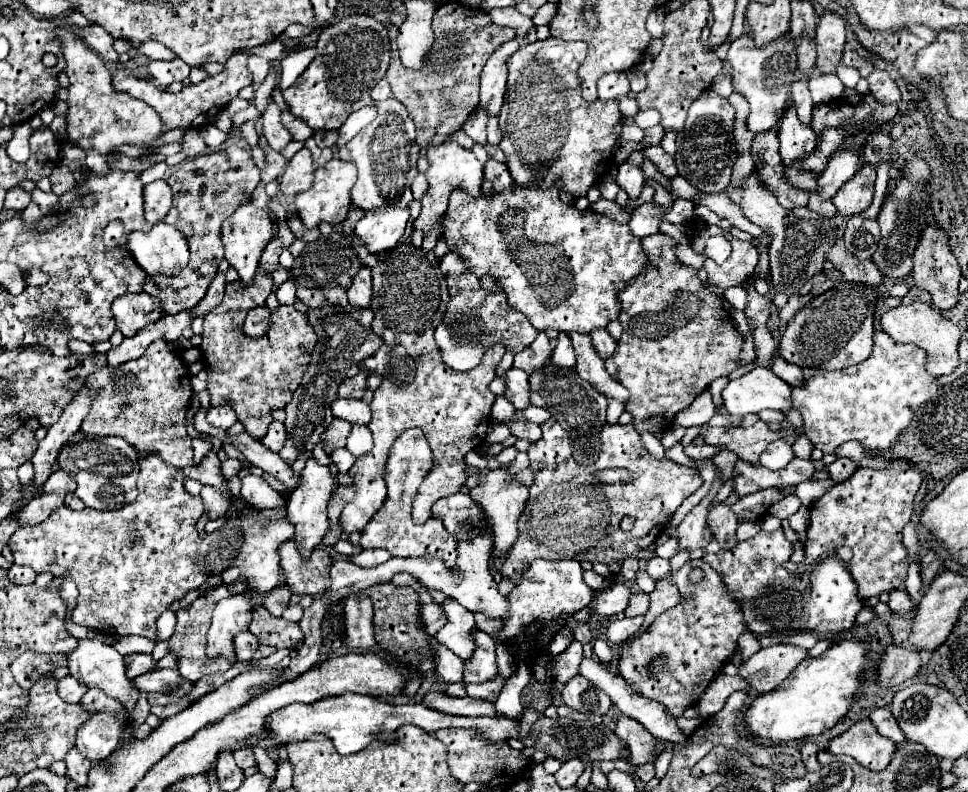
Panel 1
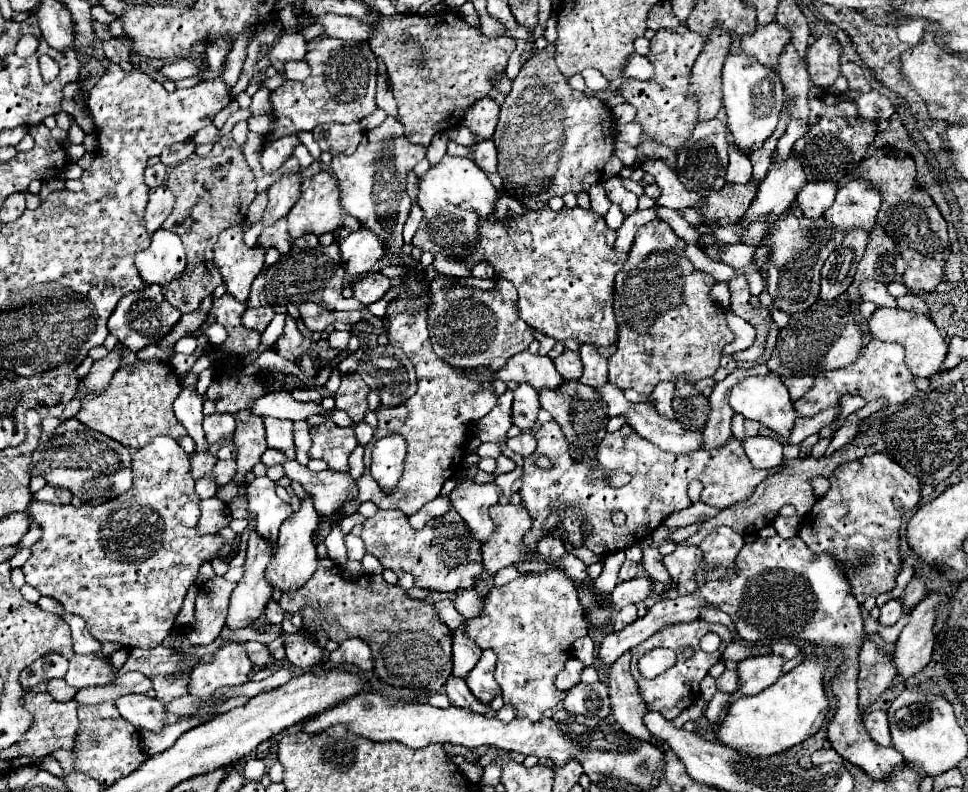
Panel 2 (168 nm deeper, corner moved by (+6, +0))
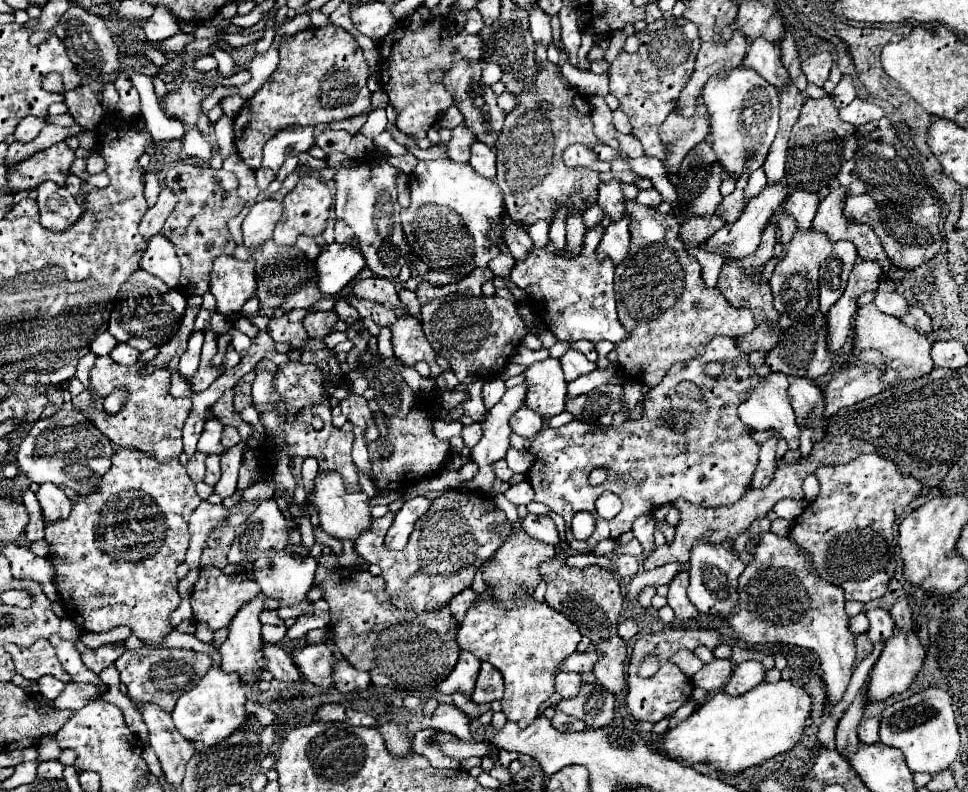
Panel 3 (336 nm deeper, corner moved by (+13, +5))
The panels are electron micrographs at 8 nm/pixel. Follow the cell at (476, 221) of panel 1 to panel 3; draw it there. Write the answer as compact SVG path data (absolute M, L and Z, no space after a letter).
M596 225L584 235L584 245L578 257L568 259L564 255L556 255L554 247L548 245L546 249L534 247L528 259L518 261L510 273L510 279L524 289L540 309L548 307L548 323L552 325L552 333L560 341L592 341L598 343L602 339L620 343L628 337L628 331L618 321L616 313L616 299L612 289L612 275L614 265L612 261L598 261L596 245L602 239L602 227Z

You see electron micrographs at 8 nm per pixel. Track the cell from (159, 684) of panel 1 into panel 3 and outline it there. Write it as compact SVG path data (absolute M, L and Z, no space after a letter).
M66 683L66 687L60 693L60 697L56 697L54 707L56 709L72 709L72 711L78 711L84 705L88 705L90 699L94 701L98 697L100 697L100 691L92 683Z

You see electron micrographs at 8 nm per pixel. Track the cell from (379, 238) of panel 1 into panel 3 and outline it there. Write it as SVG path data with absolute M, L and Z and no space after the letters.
M332 243L316 259L316 285L322 297L334 297L366 267L358 245Z

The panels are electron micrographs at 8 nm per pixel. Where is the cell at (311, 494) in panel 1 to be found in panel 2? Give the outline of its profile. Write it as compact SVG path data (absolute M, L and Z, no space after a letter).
M307 494L301 500L301 506L297 512L291 514L291 518L287 518L281 526L279 538L277 538L277 548L275 548L275 556L273 562L267 566L267 580L271 582L271 586L275 590L287 592L287 590L297 590L301 588L317 570L317 552L315 552L315 544L313 544L313 532L319 526L319 514L313 508L313 498L311 494Z

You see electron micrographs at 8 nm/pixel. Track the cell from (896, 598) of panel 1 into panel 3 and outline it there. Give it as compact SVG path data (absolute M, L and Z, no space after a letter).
M870 609L866 617L870 621L870 629L866 633L868 639L872 641L872 645L884 645L894 635L894 619L884 609Z

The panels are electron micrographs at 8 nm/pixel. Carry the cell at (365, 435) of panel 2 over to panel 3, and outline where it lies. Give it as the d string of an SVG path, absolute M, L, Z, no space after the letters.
M354 427L354 435L356 435L356 441L354 441L354 449L352 449L352 461L360 473L364 473L366 477L372 477L372 469L370 469L372 461L368 457L368 447L364 443L364 431Z

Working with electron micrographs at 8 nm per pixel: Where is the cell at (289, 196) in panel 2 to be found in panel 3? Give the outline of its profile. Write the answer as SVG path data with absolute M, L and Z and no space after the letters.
M264 199L264 201L256 203L242 223L244 247L252 249L252 247L258 247L264 241L268 241L272 237L276 223L282 217L282 211L284 211L284 205L274 199Z

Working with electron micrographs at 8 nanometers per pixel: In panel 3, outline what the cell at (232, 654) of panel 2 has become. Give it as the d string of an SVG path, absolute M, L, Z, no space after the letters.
M214 665L192 691L184 693L172 711L172 721L176 729L186 739L200 741L204 745L216 745L224 737L230 737L234 731L244 727L248 717L250 713L246 711L246 693L242 681L238 679L238 675L222 673L218 665Z

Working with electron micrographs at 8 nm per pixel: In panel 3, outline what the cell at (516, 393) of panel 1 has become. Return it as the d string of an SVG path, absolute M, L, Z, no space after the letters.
M520 407L514 415L512 415L512 419L510 419L510 427L512 427L512 431L516 433L516 435L520 435L520 437L524 437L524 439L532 439L532 437L536 437L538 433L540 433L540 429L542 429L542 417L536 413L536 411L532 411L530 407Z

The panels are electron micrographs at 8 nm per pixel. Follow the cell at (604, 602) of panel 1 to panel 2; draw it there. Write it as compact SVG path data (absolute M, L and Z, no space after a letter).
M633 578L633 580L627 580L627 582L619 582L615 586L615 590L609 594L609 604L615 608L615 610L621 610L623 606L631 604L631 602L641 602L649 596L651 592L651 580L649 578Z

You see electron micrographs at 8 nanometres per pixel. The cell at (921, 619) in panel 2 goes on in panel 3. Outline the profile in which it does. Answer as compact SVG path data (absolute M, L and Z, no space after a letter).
M906 629L896 631L894 637L888 641L888 645L884 645L884 649L882 649L876 665L872 667L872 671L868 675L868 681L866 681L868 703L886 701L892 695L904 693L912 685L916 673L922 669L924 655L926 655L924 647L922 647L922 643L920 643L920 639L918 639L918 635L914 631L906 631Z

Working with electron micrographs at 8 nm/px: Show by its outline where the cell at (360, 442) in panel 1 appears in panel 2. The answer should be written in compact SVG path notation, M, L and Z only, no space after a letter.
M359 444L355 450L353 450L353 454L349 456L349 474L353 476L353 478L359 478L361 474L363 474L363 446Z

